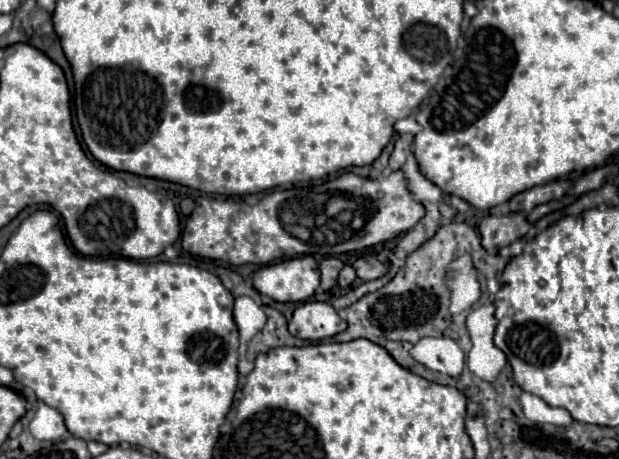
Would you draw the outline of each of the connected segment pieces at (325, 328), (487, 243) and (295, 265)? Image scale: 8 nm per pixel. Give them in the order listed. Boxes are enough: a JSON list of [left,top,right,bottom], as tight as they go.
[[288,301,346,341],[478,213,530,255],[254,255,320,303]]

